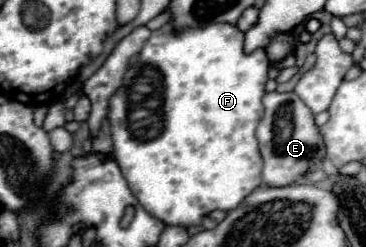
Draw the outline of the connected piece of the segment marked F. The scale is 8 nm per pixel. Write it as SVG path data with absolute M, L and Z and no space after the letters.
M167 23L161 29L151 33L151 37L145 41L145 45L139 53L139 61L127 71L123 87L109 101L109 121L111 121L115 161L121 167L121 173L125 175L129 189L133 191L133 195L137 195L139 203L143 205L143 209L147 213L161 219L165 225L181 225L181 227L199 225L203 215L207 215L209 211L213 211L213 209L231 211L245 199L245 195L249 195L253 189L257 189L261 185L261 165L263 165L263 161L261 161L261 155L259 155L257 139L255 139L255 127L257 127L257 123L263 115L261 97L265 95L265 81L269 79L267 77L269 67L271 67L271 63L269 63L263 49L257 49L249 55L243 53L243 33L235 25L215 23L215 25L203 27L203 29L199 27L199 29L187 29L183 33L173 33L171 25Z

